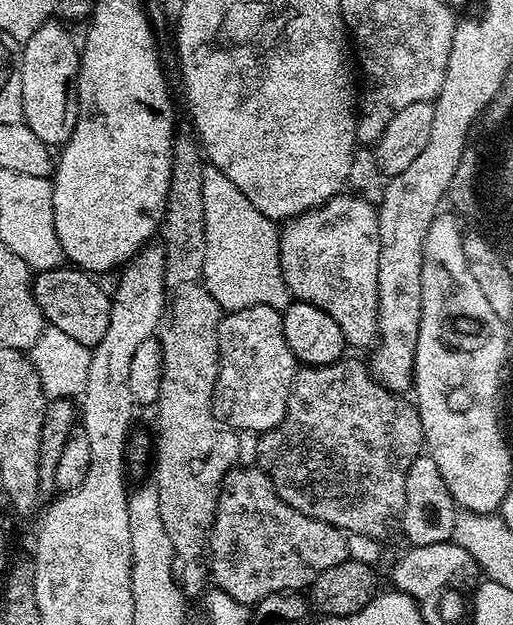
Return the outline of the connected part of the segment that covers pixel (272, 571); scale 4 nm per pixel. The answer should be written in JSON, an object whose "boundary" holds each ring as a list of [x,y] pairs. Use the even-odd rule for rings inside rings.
{"boundary":[[[239,464],[224,476],[222,490],[218,494],[218,511],[214,514],[214,526],[210,530],[210,544],[208,547],[210,578],[217,589],[228,592],[228,596],[232,596],[232,600],[243,602],[247,608],[250,608],[260,600],[264,600],[264,596],[305,591],[316,580],[316,576],[320,576],[320,572],[324,572],[324,568],[332,568],[332,564],[340,564],[346,561],[348,557],[346,538],[347,535],[335,528],[332,524],[321,522],[312,516],[304,516],[304,512],[296,512],[296,508],[284,504],[284,500],[280,500],[280,496],[276,492],[272,480],[257,465],[251,464],[251,466],[245,466],[245,464]]]}

